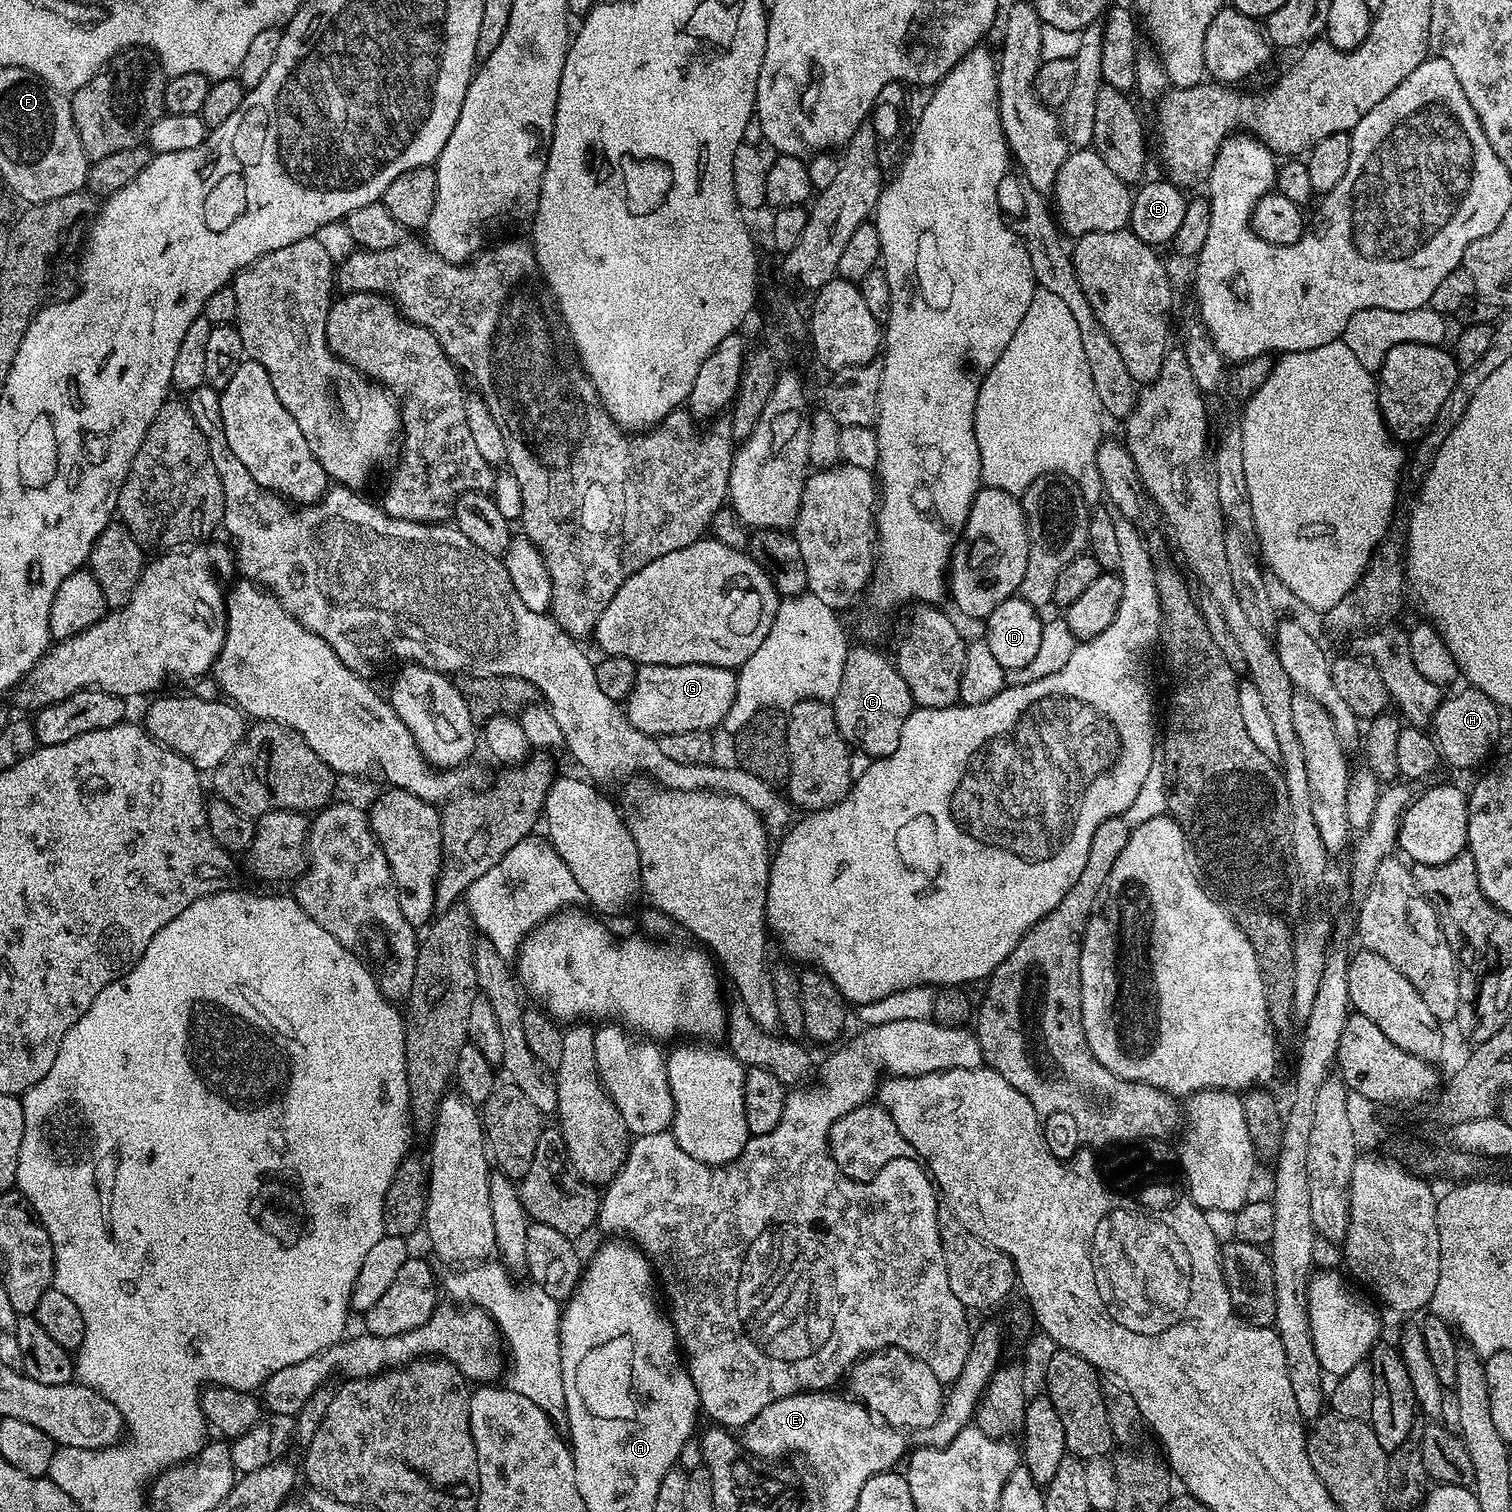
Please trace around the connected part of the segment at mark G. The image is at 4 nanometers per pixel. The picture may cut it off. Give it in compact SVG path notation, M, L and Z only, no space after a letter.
M642 664L636 669L636 681L626 701L626 715L638 730L647 736L662 737L680 734L682 730L716 730L721 727L735 698L737 673L731 668L719 668L710 664Z

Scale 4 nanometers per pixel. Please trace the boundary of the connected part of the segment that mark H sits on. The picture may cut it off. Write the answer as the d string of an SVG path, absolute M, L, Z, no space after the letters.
M1477 688L1465 689L1441 701L1435 711L1432 736L1446 764L1456 768L1472 768L1490 752L1502 734L1502 715L1499 705Z

